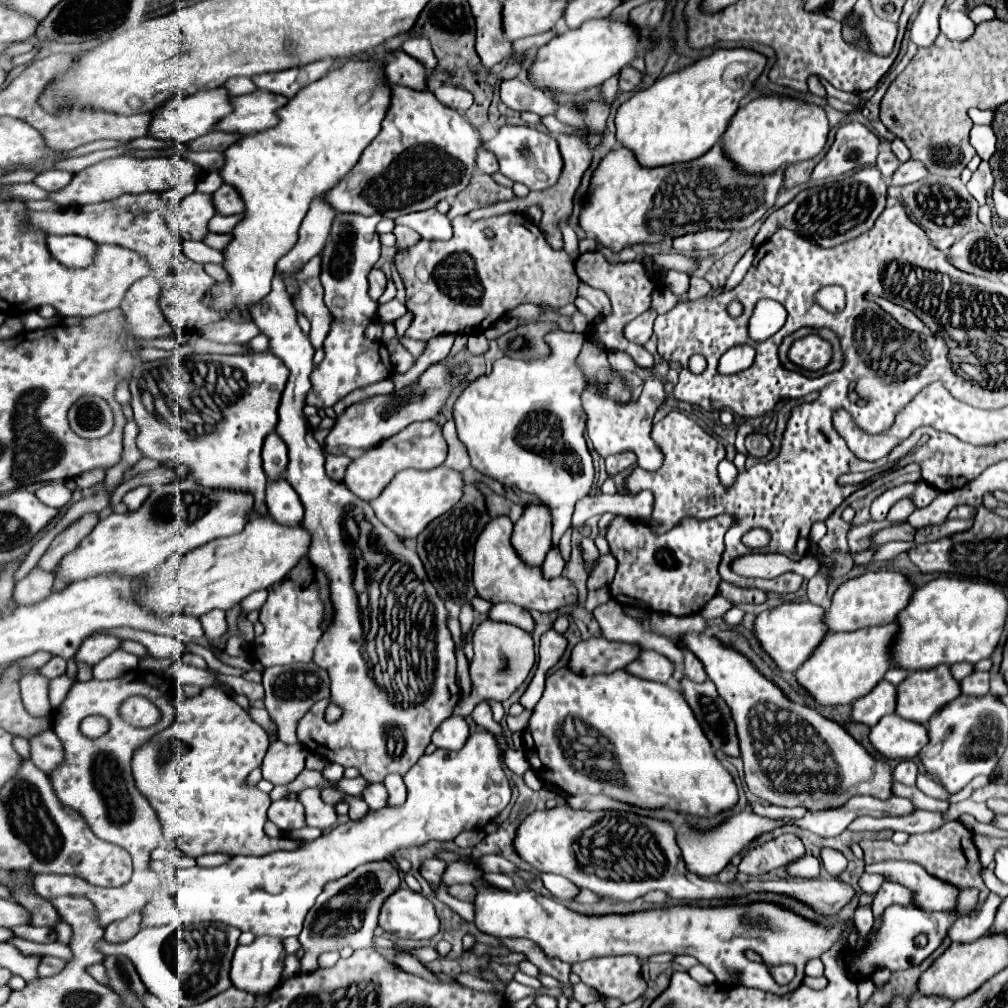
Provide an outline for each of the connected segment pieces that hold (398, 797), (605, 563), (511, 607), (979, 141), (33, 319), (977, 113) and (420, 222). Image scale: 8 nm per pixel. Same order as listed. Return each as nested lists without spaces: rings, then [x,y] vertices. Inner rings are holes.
[[[400,774],[386,776],[384,786],[388,790],[388,802],[386,802],[386,806],[400,806],[400,804],[404,804],[404,800],[406,800],[406,786],[404,786]]]
[[[610,554],[608,556],[600,556],[598,566],[594,568],[594,572],[588,578],[588,590],[596,590],[596,588],[602,588],[602,586],[608,586],[612,582],[612,578],[614,578],[614,572],[616,572],[616,558],[612,558]]]
[[[502,602],[502,604],[494,604],[490,614],[488,614],[492,620],[500,620],[500,622],[510,622],[526,632],[534,632],[536,628],[536,622],[534,618],[530,616],[530,612],[526,608],[520,608],[516,604],[508,604],[508,602]]]
[[[972,126],[970,144],[974,146],[982,160],[988,160],[996,150],[996,136],[992,126]]]
[[[36,310],[34,312],[28,312],[26,316],[24,316],[24,326],[26,326],[26,330],[38,330],[38,328],[50,328],[50,326],[58,326],[60,324],[60,320],[62,320],[62,316],[54,316],[54,318],[42,318]]]
[[[972,108],[968,114],[970,114],[974,124],[992,124],[992,120],[994,120],[992,110],[976,110],[976,108]]]
[[[436,208],[424,212],[412,212],[399,216],[395,224],[402,224],[414,228],[424,240],[450,240],[452,238],[452,222],[446,214],[440,214]]]

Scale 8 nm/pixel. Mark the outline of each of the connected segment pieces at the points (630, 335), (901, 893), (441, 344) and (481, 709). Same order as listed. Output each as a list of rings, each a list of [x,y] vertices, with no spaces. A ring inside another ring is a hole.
[[[652,310],[640,314],[636,320],[632,320],[632,322],[624,328],[624,336],[626,336],[630,342],[636,342],[636,344],[644,346],[644,344],[650,340],[650,336],[652,336],[652,324],[654,324],[654,318],[656,318],[656,316],[658,316],[658,314],[652,312]]]
[[[884,882],[878,890],[878,894],[874,896],[874,902],[872,902],[876,924],[880,920],[880,912],[890,904],[906,904],[906,906],[912,904],[912,892],[908,892],[908,888],[902,888],[902,884]]]
[[[441,334],[431,338],[424,352],[416,359],[414,366],[404,374],[392,374],[396,388],[408,388],[408,384],[416,384],[420,375],[432,364],[444,361],[453,346],[455,334]]]
[[[478,704],[478,706],[472,710],[472,720],[474,720],[476,724],[480,724],[482,728],[486,728],[488,732],[492,732],[492,734],[500,734],[500,732],[502,732],[500,724],[494,722],[492,710],[490,710],[488,704]]]

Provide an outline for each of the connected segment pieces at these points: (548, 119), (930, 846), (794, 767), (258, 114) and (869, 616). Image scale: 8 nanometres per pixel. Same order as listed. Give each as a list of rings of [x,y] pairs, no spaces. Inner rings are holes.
[[[550,114],[550,116],[544,116],[542,118],[542,122],[548,126],[548,130],[552,132],[552,134],[560,134],[560,132],[572,132],[572,128],[568,128],[568,126],[564,126],[554,114]]]
[[[958,820],[950,821],[935,831],[910,835],[903,846],[894,846],[892,840],[862,840],[860,848],[864,850],[864,864],[874,864],[882,860],[908,860],[924,866],[926,870],[932,870],[934,876],[958,888],[964,886],[980,888],[980,902],[984,902],[986,896],[990,894],[990,890],[984,886],[980,878],[982,866],[978,862],[978,852],[972,844],[972,834]]]
[[[704,634],[682,636],[680,644],[692,650],[700,658],[708,678],[716,684],[718,694],[724,698],[724,702],[732,712],[732,718],[738,730],[740,752],[744,760],[744,780],[754,796],[774,806],[786,806],[786,808],[802,806],[812,812],[820,808],[840,808],[840,804],[846,804],[852,796],[874,796],[882,800],[888,800],[890,796],[894,796],[892,770],[884,760],[876,760],[874,756],[870,756],[840,724],[826,720],[824,716],[820,716],[816,710],[808,706],[792,704],[790,700],[786,700],[780,688],[774,686],[770,680],[766,680],[750,664],[746,656],[742,656],[740,652],[734,652],[732,648],[722,646],[716,638],[704,636]]]
[[[254,90],[244,96],[232,96],[232,112],[216,124],[218,132],[236,132],[236,134],[256,134],[266,128],[276,126],[276,110],[288,102],[286,96]]]
[[[870,570],[838,586],[832,596],[830,608],[824,612],[824,624],[830,632],[850,632],[868,626],[890,624],[896,620],[898,612],[908,604],[910,596],[912,588],[908,586],[908,580],[902,574],[890,570]]]

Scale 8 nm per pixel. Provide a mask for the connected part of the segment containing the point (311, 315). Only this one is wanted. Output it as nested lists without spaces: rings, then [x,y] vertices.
[[[320,254],[314,256],[312,260],[308,260],[308,264],[304,266],[304,270],[298,274],[298,282],[300,282],[300,292],[296,294],[294,306],[298,312],[302,312],[304,316],[308,316],[308,320],[312,322],[312,330],[310,330],[310,342],[314,346],[314,350],[322,348],[324,338],[328,334],[330,328],[330,312],[324,306],[324,288],[320,284]]]

